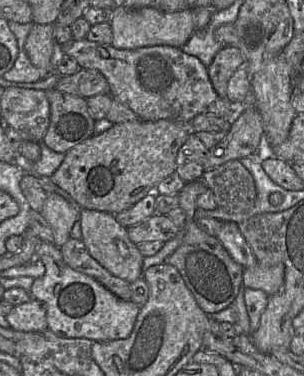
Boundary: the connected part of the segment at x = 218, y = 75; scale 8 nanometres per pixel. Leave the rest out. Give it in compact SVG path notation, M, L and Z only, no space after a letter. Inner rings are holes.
M237 46L223 47L207 67L208 75L217 94L226 99L228 81L234 72L245 65L245 57Z

